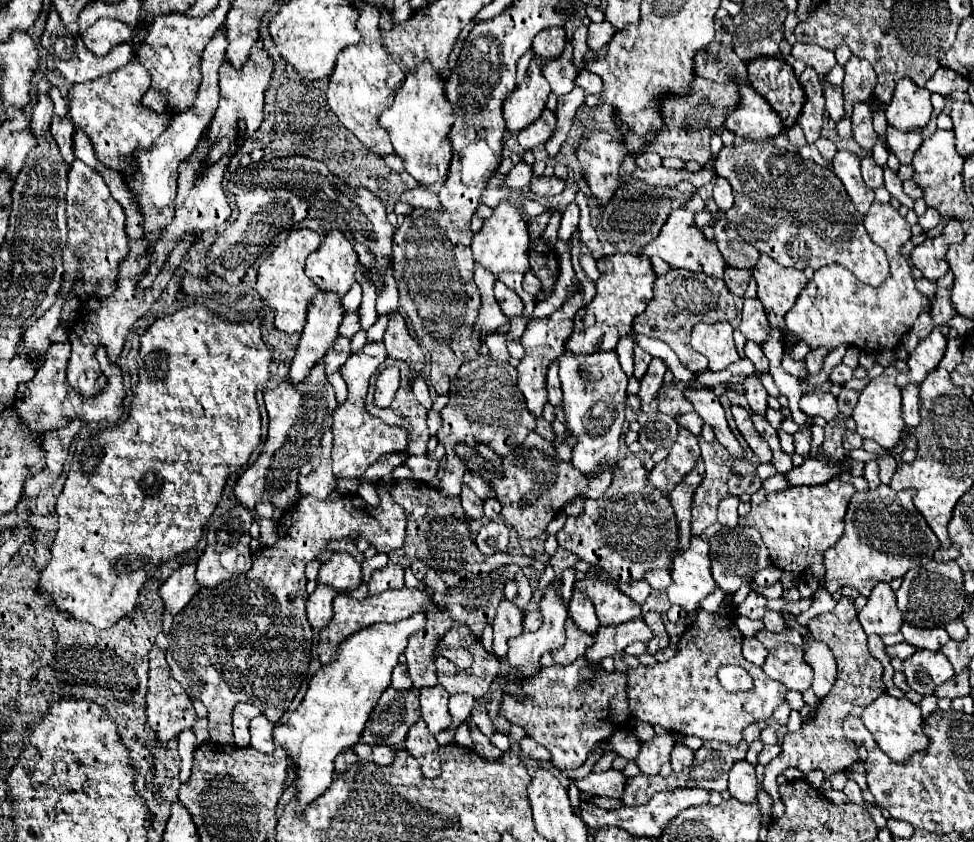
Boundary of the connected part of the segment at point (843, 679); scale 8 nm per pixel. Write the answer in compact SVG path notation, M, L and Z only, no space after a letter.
M826 613L826 615L814 617L808 623L808 627L816 641L822 641L832 649L832 653L836 657L836 665L838 665L838 677L836 677L836 683L830 689L830 693L818 703L816 717L810 719L808 723L804 721L800 731L788 733L782 743L782 749L784 749L782 755L764 767L766 771L764 771L762 787L772 795L774 801L780 799L776 777L788 767L798 767L800 771L820 769L824 773L824 777L828 779L834 771L846 771L852 763L856 763L858 749L850 739L844 737L842 721L846 719L846 715L850 713L852 707L856 707L856 705L866 707L874 699L878 699L878 695L882 695L886 691L886 685L882 681L884 669L882 669L880 661L876 661L870 655L870 651L866 647L866 633L862 631L862 625L858 623L858 619L842 623L834 613Z

